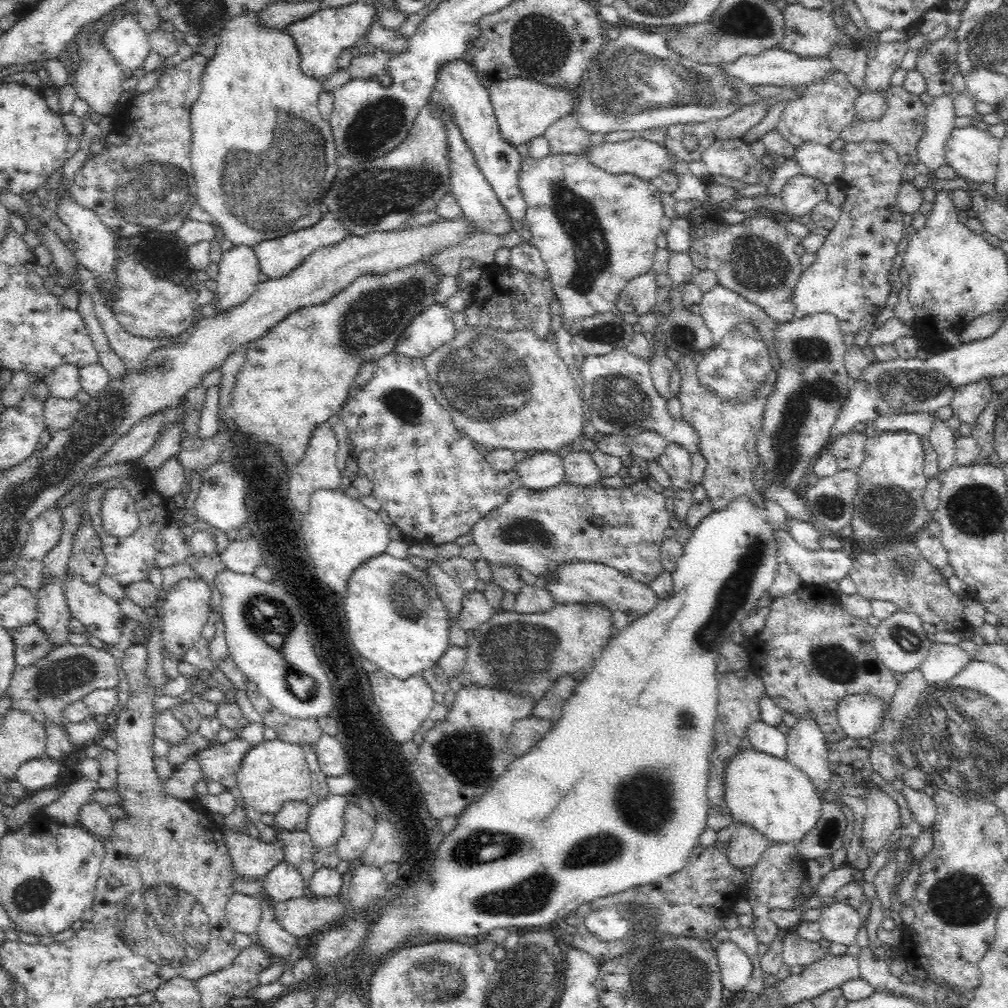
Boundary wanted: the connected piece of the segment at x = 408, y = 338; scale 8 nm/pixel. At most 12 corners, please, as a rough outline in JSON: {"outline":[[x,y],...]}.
{"outline":[[444,304],[426,307],[392,352],[416,358],[455,337]]}

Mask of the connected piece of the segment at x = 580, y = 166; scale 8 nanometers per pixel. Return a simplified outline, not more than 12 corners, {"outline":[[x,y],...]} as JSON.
{"outline":[[588,157],[522,158],[562,328],[653,265],[661,198]]}

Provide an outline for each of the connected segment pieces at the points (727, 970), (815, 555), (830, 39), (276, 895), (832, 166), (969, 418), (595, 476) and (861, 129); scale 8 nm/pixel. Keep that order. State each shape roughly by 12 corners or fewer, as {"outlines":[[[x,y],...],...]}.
{"outlines":[[[730,940],[715,950],[724,987],[746,992],[751,957]],[[776,530],[781,561],[807,585],[826,587],[848,575],[841,550],[808,550]],[[823,8],[783,9],[778,46],[803,58],[829,56],[840,32]],[[286,861],[262,881],[278,903],[308,892],[299,870]],[[802,143],[791,160],[802,175],[837,183],[841,156],[829,145]],[[991,378],[956,390],[949,404],[974,425],[994,394]],[[589,451],[563,459],[565,482],[595,486],[599,469]],[[903,85],[878,92],[879,121],[856,119],[844,143],[888,143],[902,163],[918,164],[926,105]]]}

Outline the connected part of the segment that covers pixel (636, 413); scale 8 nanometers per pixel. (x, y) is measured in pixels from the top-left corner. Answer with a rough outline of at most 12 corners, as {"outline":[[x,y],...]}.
{"outline":[[624,347],[581,365],[597,435],[644,431],[700,454],[696,429],[668,411],[650,356]]}

